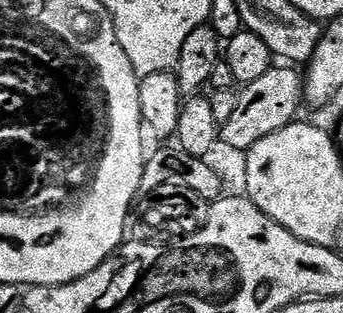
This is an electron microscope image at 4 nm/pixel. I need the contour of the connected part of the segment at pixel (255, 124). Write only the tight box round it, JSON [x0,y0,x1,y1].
[220,64,306,152]

